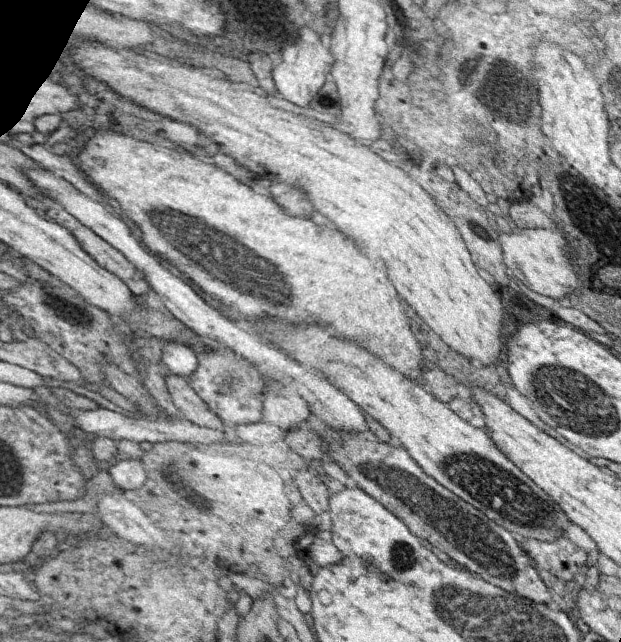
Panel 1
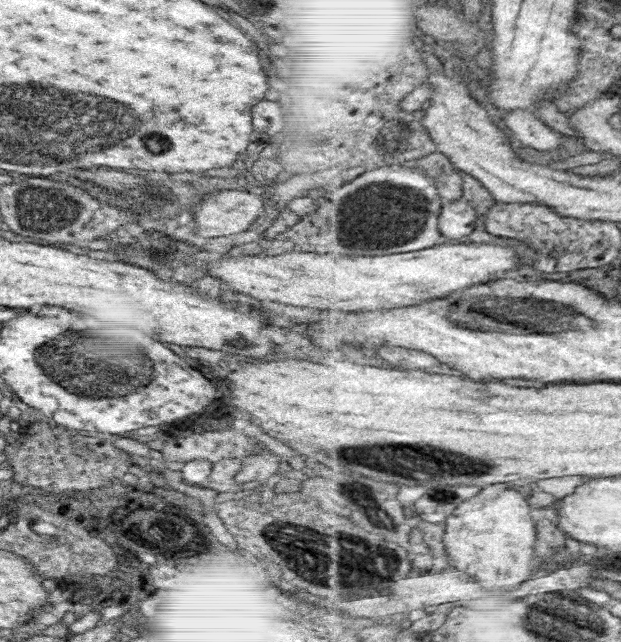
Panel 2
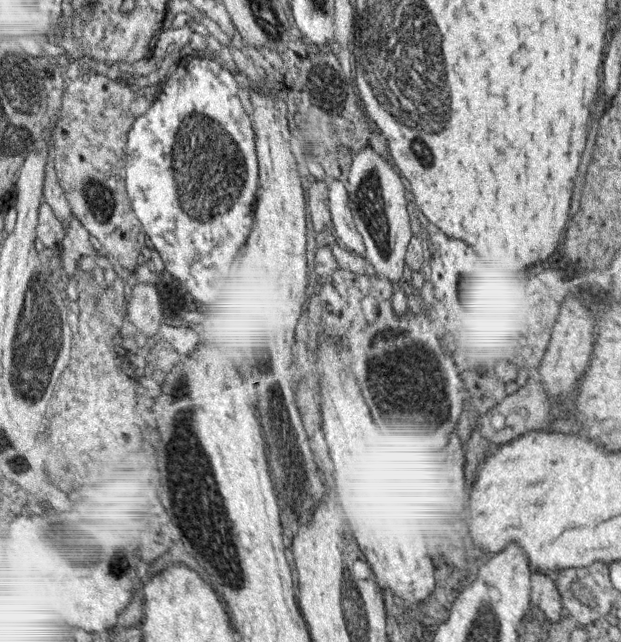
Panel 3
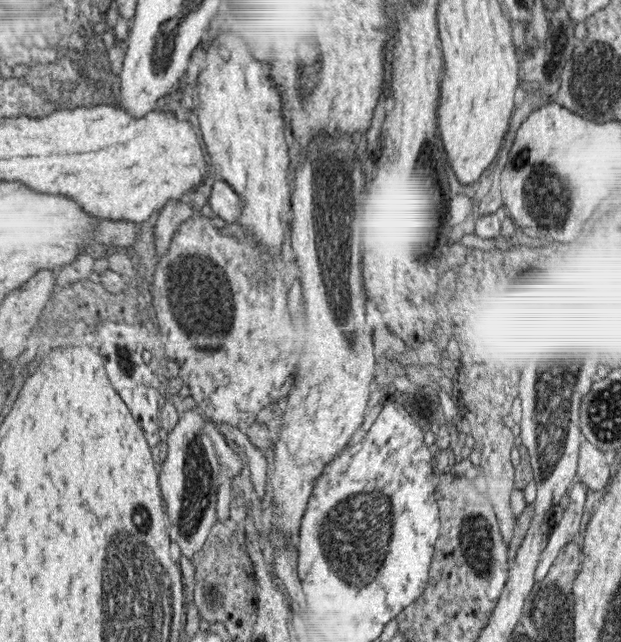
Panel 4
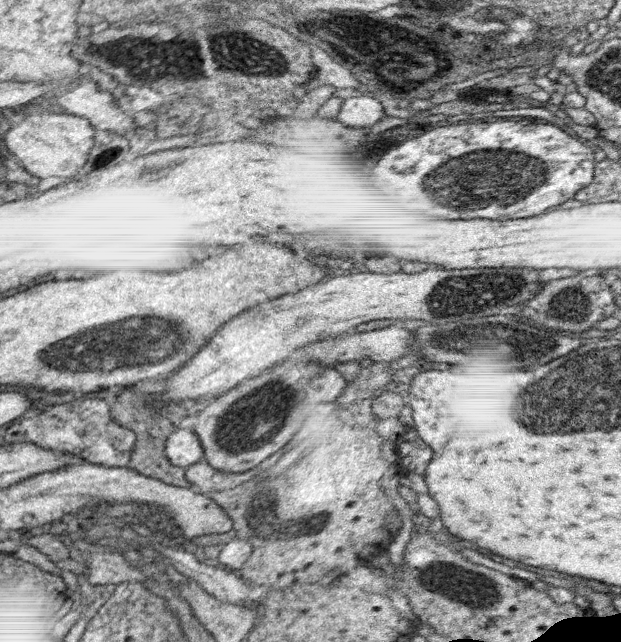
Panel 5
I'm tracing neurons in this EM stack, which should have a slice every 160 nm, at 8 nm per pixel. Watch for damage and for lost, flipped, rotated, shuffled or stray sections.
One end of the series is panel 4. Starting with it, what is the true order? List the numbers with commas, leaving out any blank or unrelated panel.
4, 3, 2, 5, 1

